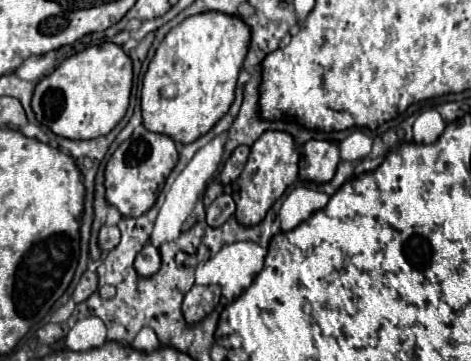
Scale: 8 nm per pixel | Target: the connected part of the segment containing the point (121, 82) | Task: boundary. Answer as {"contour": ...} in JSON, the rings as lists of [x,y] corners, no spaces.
{"contour":[[[103,42],[85,48],[63,60],[51,74],[43,76],[31,100],[31,108],[41,126],[69,140],[93,140],[109,134],[125,116],[131,96],[133,66],[121,46]]]}

